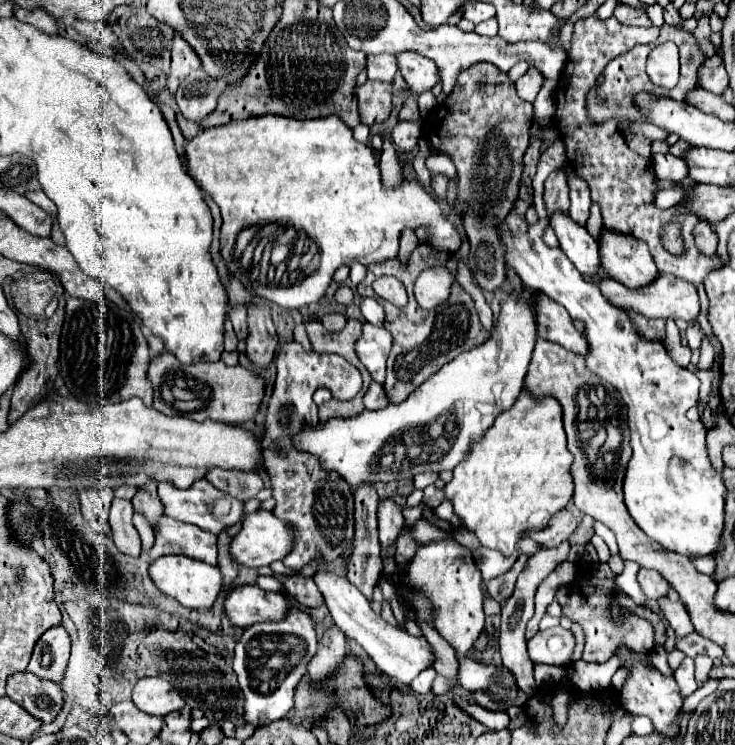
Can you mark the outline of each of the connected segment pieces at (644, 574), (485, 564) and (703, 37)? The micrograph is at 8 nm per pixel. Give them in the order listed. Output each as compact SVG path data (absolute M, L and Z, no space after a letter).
M640 569L638 571L638 583L640 583L640 587L648 599L658 599L658 597L666 595L668 587L670 587L666 583L666 579L660 577L660 573L652 571L652 569Z
M480 549L478 551L478 565L482 569L482 577L484 581L490 581L498 575L504 575L512 565L520 553L515 551L510 557L504 557L498 551L488 551L488 549Z
M704 15L702 19L698 19L698 25L696 25L696 29L692 31L692 35L694 35L696 45L698 45L698 49L702 51L704 57L712 57L712 55L716 53L712 41L710 41L712 31L710 31L710 23L708 23L708 17L706 17L706 15Z

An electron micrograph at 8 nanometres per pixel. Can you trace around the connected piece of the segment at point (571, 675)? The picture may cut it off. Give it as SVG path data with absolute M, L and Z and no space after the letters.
M613 655L605 663L586 663L578 660L568 669L568 681L583 692L595 692L610 687L614 673L622 666L622 659Z

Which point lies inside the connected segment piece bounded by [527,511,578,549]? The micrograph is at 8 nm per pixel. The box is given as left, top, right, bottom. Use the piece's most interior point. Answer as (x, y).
(562, 524)

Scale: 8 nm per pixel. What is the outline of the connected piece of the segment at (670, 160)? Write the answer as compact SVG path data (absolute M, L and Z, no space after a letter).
M654 153L654 171L658 179L668 179L668 181L682 181L688 175L686 163L680 161L680 157L674 157L670 153Z

